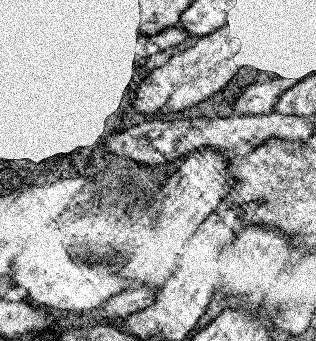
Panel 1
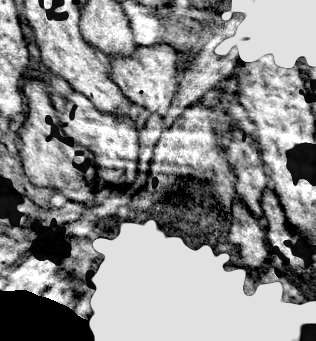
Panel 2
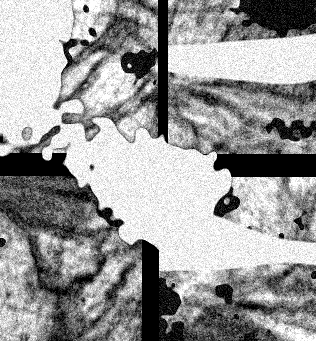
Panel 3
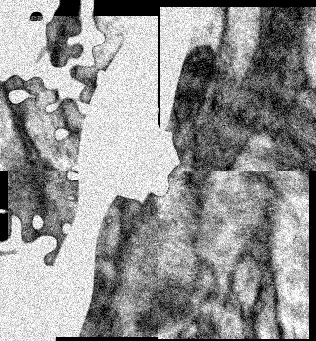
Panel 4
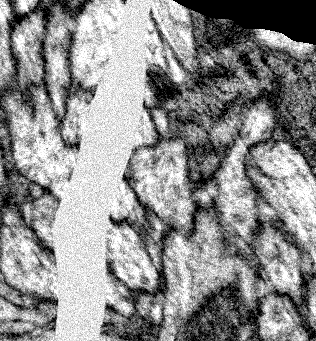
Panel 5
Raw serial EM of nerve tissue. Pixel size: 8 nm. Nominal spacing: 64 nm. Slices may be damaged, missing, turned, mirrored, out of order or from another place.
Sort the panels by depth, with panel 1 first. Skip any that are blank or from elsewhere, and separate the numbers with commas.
1, 4, 5, 2, 3

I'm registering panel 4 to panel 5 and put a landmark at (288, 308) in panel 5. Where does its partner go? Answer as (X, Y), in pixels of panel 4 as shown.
(240, 303)

